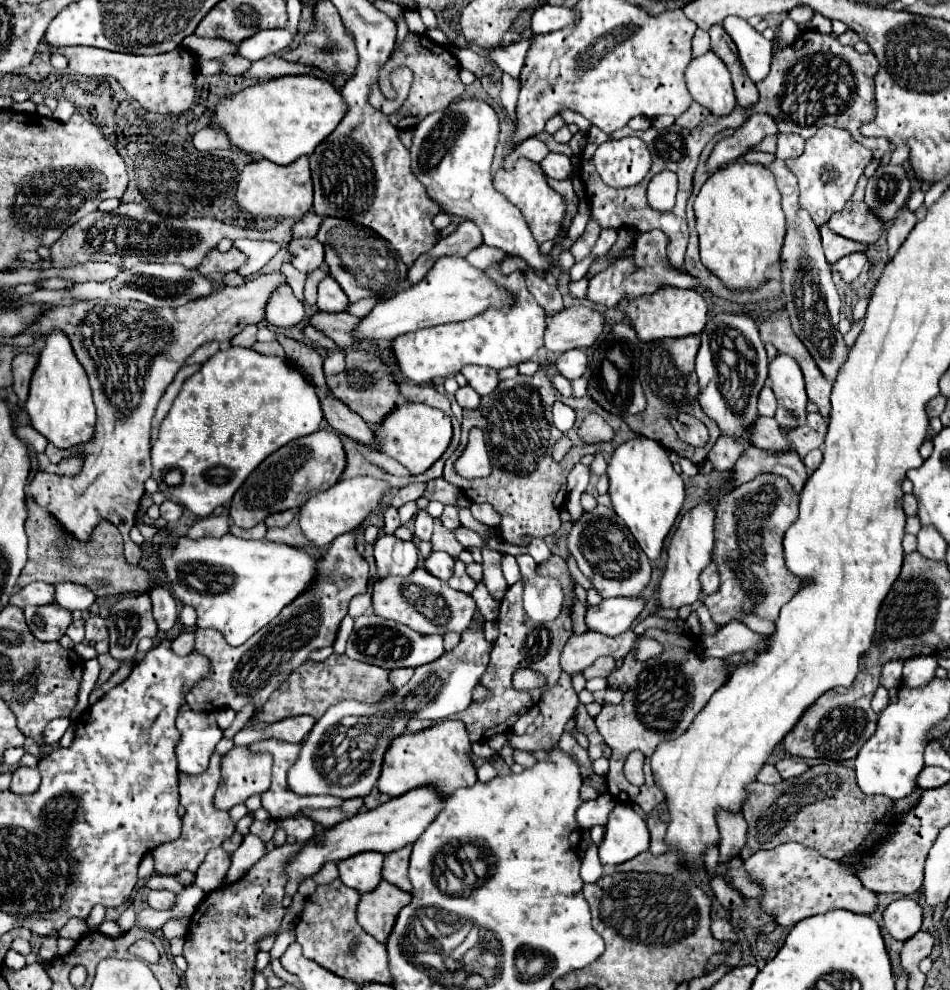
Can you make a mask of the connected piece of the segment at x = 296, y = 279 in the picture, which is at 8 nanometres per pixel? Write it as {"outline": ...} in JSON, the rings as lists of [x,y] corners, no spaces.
{"outline":[[[286,263],[281,267],[281,272],[286,276],[288,284],[291,286],[294,295],[298,300],[304,301],[304,284],[307,275],[295,269],[291,263]]]}

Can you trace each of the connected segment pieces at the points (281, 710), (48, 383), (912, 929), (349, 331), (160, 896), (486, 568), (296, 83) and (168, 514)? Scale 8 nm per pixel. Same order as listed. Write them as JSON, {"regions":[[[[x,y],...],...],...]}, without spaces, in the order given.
{"regions":[[[[329,655],[325,661],[315,663],[315,661],[305,661],[301,667],[297,667],[285,681],[279,685],[275,693],[267,699],[267,703],[255,713],[253,721],[255,723],[275,723],[285,717],[293,715],[311,715],[319,719],[335,701],[343,699],[357,699],[363,703],[377,703],[381,697],[395,693],[395,687],[387,679],[389,671],[367,665],[361,661],[353,661],[347,655]]],[[[51,333],[51,337],[47,337],[45,347],[39,353],[39,365],[31,379],[25,409],[29,413],[31,427],[57,449],[69,449],[93,439],[95,405],[91,399],[91,387],[87,385],[87,375],[79,361],[75,361],[75,353],[71,353],[71,345],[67,345],[67,337],[63,337],[63,333]]],[[[911,897],[897,899],[885,909],[883,923],[885,923],[885,927],[893,939],[907,941],[921,929],[919,909],[921,909],[919,903]]],[[[317,313],[311,317],[311,325],[319,327],[327,337],[331,337],[337,347],[345,349],[351,347],[355,343],[353,331],[357,329],[357,325],[361,323],[359,317],[353,317],[349,313]]],[[[149,891],[147,893],[147,903],[153,907],[153,909],[171,909],[171,905],[175,903],[175,893],[171,891]]],[[[485,546],[481,547],[481,551],[483,551],[483,583],[489,589],[491,597],[501,601],[507,591],[507,583],[501,573],[501,553]]],[[[287,75],[251,85],[231,99],[221,101],[215,109],[213,127],[217,121],[231,143],[245,153],[257,153],[277,165],[287,165],[303,155],[311,155],[315,147],[333,133],[345,113],[347,103],[331,81],[315,75]]],[[[165,501],[163,505],[161,505],[161,517],[165,519],[165,521],[177,521],[179,517],[181,517],[181,513],[183,513],[183,509],[181,509],[181,505],[177,505],[175,501]]]]}

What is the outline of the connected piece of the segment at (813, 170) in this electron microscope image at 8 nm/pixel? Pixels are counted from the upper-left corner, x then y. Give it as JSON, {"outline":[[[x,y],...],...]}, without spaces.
{"outline":[[[821,127],[811,139],[805,141],[803,155],[789,159],[785,163],[799,179],[801,207],[809,211],[811,219],[817,225],[823,225],[835,211],[843,209],[843,205],[849,201],[857,179],[863,175],[863,169],[869,165],[871,159],[871,151],[857,143],[847,129]]]}

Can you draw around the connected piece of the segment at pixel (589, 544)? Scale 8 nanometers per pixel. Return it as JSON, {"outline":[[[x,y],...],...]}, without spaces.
{"outline":[[[597,505],[593,511],[583,513],[567,535],[567,549],[575,557],[581,573],[603,597],[637,597],[649,583],[651,565],[647,555],[639,549],[631,531],[609,507]]]}

